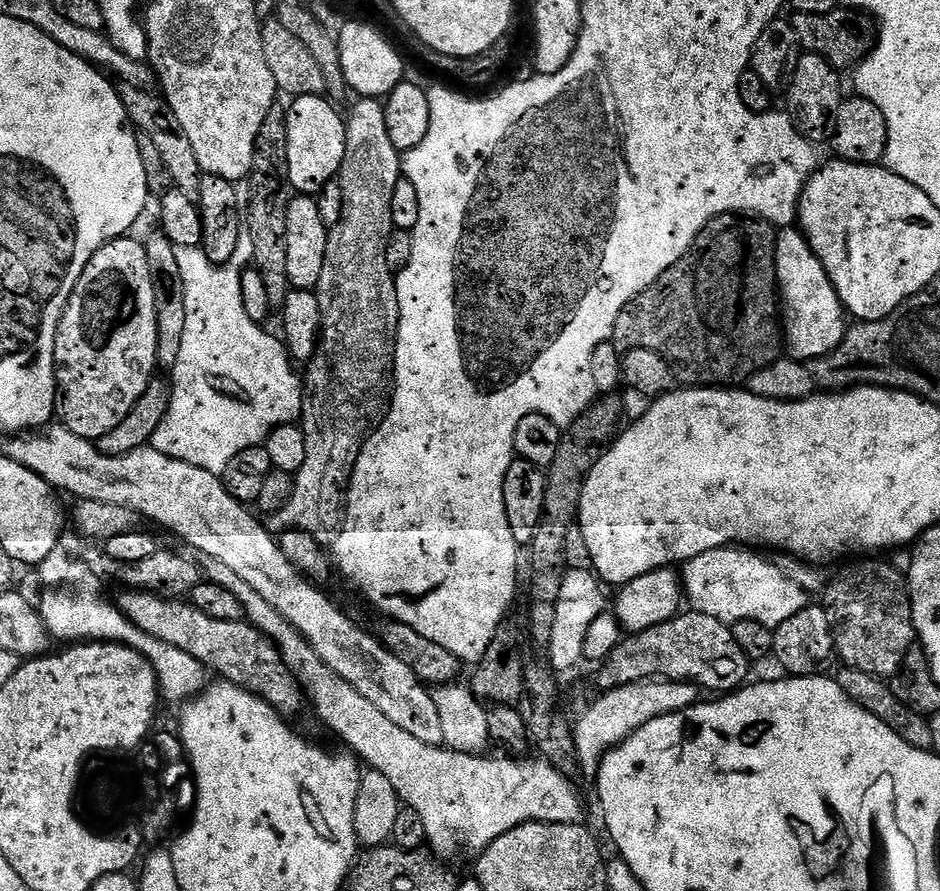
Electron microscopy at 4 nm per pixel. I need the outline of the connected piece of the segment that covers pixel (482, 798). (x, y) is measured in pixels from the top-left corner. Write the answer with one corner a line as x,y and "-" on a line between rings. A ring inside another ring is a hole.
208,560
206,576
211,583
230,590
230,594
234,594
234,598
238,598
238,602
242,602
249,624
255,626
262,635
267,636
276,645
281,658
292,672
293,678
300,684
307,703
309,705
312,703
313,710
320,715
321,722
334,735
341,736
353,748
349,749
369,769
381,771
385,778
390,780
400,800
407,807
418,810
418,815
422,818
422,826
426,826
427,847
441,861
449,862
448,860
462,855
463,852
479,854
490,846
490,842
502,838
502,834
523,824
533,824
534,822
574,824
581,819
580,796
576,793
575,786
568,781
569,777
559,767
556,766
556,769
552,765
554,763
544,758
539,758
540,760
520,760
524,758
491,760
488,754
468,755
453,752
448,747
427,744
414,738
414,734
409,734
407,730
398,727
395,722
390,722
390,718
386,718
386,714
382,714
382,710
378,710
378,706
374,706
374,702
370,702
370,698
358,694
358,690
354,690
354,686
350,686
350,682
346,682
346,678
342,678
342,674
334,674
334,670
330,670
330,666
326,666
326,662
322,662
322,658
318,658
314,646
310,646
310,642
303,634
292,626
278,610
274,610
274,606
270,606
270,602
266,602
266,598
262,598
262,594
258,594
258,590
254,590
254,586
242,582
242,578
238,578
238,574
234,574
234,570
230,570
230,566
222,566
222,562
217,560

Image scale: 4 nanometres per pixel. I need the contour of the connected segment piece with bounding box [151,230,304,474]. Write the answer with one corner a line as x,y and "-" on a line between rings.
247,230
241,231
238,238
238,246
230,258
230,262
225,264
215,264
206,258
203,247
181,248
178,251
178,266
182,270
182,282
184,283
184,293
186,294
186,326
182,330
182,346
178,350
176,359
171,365
172,380
170,379
170,395
168,398
168,409
166,418
162,418
162,426
154,430
151,447
156,448
162,454
170,458
178,458
178,462
190,462
190,466
198,466
198,470
210,470
217,474
223,474
226,466
242,454
242,450
255,448
263,445
274,428
280,428
283,424
291,424
299,421
300,411
304,405
304,386
301,377
296,376
293,361
288,355
288,349
284,347
283,339
271,336
268,332
263,332
261,325
250,320
242,302
242,276
254,261
254,242
250,242
250,234

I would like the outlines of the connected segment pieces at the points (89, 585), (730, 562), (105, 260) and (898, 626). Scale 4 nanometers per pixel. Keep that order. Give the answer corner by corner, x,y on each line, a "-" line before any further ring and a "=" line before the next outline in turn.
57,548
38,567
41,588
40,618
53,639
64,642
93,642
124,645
142,654
155,670
159,695
167,703
184,702
198,695
206,684
207,667
188,652
140,630
119,611
115,603
105,600
102,582
91,566
68,556
=
729,546
685,561
680,577
689,607
729,626
754,621
771,632
809,607
810,594
798,586
789,573
783,573
776,565
752,552
755,551
=
132,238
111,240
109,244
103,244
90,258
86,270
82,270
82,278
78,278
78,282
70,294
68,305
64,308
60,325
56,331
58,420
63,427
69,428
74,434
93,442
98,442
103,436
110,434
110,430
114,430
114,426
118,426
118,422
122,422
122,418
126,418
126,414
130,414
132,405
138,402
138,398
142,398
146,386
154,378
155,372
152,371
155,370
156,364
158,365
156,354
158,350
158,318
156,317
156,307
154,306
154,282
150,282
150,266
146,262
146,250
143,243
139,239
128,239
=
860,558
857,564
846,565
823,589
822,604
828,610
832,630
836,633
837,657
841,661
844,659
843,663
854,670
862,670
871,676
891,678
914,646
917,635
905,573
899,567
891,563
888,565
880,559
884,558

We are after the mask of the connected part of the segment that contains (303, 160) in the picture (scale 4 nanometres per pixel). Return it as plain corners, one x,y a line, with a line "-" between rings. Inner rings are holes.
297,96
287,105
286,115
286,158
288,167
286,179
291,191
296,194
319,194
326,186
326,182
337,179
340,175
342,158
346,154
346,120
341,110
335,103
332,103
324,96

